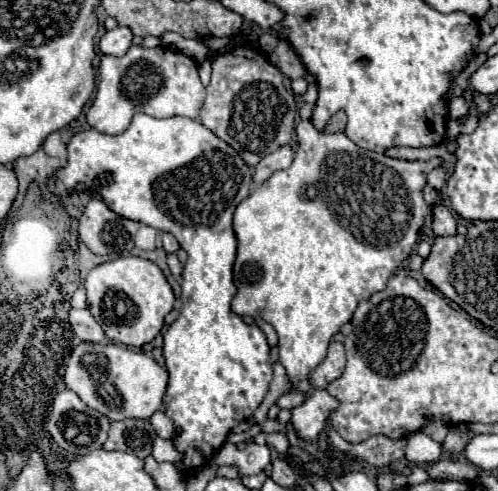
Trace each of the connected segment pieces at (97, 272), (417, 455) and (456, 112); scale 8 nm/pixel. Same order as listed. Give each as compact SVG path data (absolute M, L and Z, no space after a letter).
M120 257L94 267L86 277L88 309L106 337L126 347L150 343L162 329L164 317L174 307L174 293L160 267L142 257Z
M412 433L408 437L408 445L406 445L406 459L412 459L412 463L424 465L430 461L438 461L442 453L440 443L432 441L428 435L420 433Z
M463 96L453 98L448 102L448 118L457 120L464 117L468 114L469 108L470 105Z

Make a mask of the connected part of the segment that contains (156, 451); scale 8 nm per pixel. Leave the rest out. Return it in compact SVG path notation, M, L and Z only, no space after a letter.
M156 437L154 445L152 445L152 455L158 459L158 461L170 461L170 463L176 463L178 457L182 457L174 445L170 445L166 439L162 437Z

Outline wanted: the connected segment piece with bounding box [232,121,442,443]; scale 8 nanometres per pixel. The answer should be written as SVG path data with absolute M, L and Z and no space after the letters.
M300 121L296 125L296 135L300 145L292 165L284 171L276 171L234 211L238 249L232 271L238 293L232 299L232 313L264 319L276 329L280 363L288 373L290 391L306 397L302 405L290 409L290 425L300 439L316 443L328 425L330 413L338 407L338 399L324 389L312 387L308 383L310 373L324 361L332 335L352 319L356 305L382 291L394 271L412 253L418 231L430 213L422 197L426 175L436 165L442 165L442 159L392 159L358 147L344 133L320 133L310 121Z

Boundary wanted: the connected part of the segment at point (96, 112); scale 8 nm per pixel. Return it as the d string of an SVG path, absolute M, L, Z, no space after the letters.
M132 45L126 55L110 57L104 55L98 67L98 91L92 101L86 121L90 127L118 135L128 129L136 113L146 113L152 117L190 117L198 119L198 113L204 105L206 87L198 77L196 63L180 51L154 47L144 49Z

